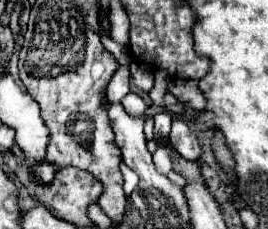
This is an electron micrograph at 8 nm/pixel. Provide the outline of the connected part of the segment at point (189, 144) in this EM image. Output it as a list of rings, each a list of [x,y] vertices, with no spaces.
[[[173,119],[173,129],[171,129],[171,143],[173,147],[185,157],[185,159],[199,159],[201,147],[197,143],[197,137],[193,131],[183,123],[181,119]]]

